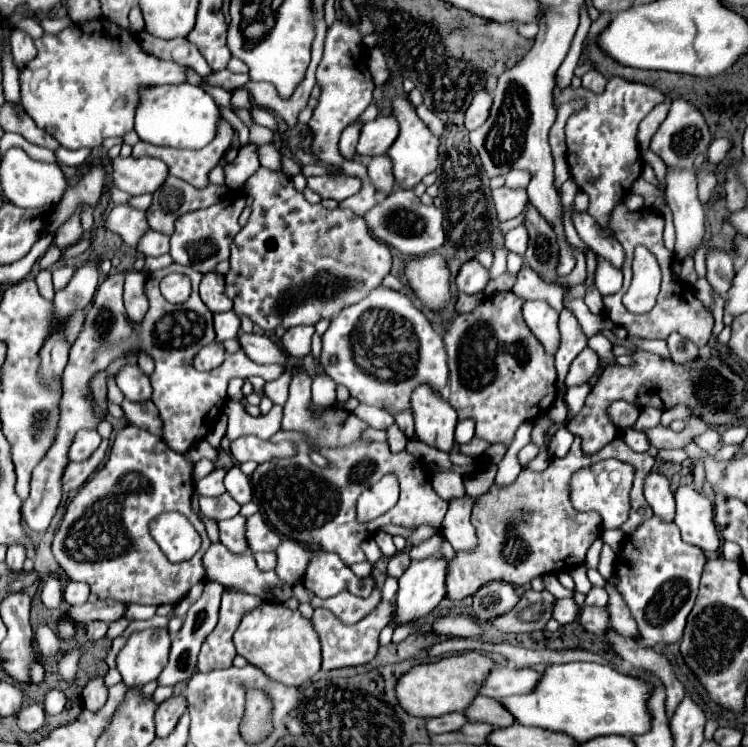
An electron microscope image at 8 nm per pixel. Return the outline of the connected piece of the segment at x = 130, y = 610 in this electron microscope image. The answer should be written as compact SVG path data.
M132 604L126 608L126 618L128 620L148 620L156 614L156 608L154 606L138 606L138 604Z

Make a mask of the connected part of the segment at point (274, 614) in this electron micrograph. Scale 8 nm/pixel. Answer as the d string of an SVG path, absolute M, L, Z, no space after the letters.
M266 602L248 612L234 634L234 642L240 656L280 684L302 686L320 670L320 640L316 638L310 620L302 618L298 610L288 610L282 604Z

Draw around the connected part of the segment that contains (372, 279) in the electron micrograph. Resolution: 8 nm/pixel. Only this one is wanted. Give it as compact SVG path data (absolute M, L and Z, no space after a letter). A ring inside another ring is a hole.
M258 168L246 182L246 192L252 196L252 214L248 224L236 234L230 254L230 272L226 276L226 294L234 302L238 316L250 316L264 332L278 326L290 328L300 324L314 326L320 318L332 318L342 308L360 302L370 290L382 284L392 268L392 254L388 246L376 240L362 216L350 210L328 210L322 204L310 204L302 192L292 184L292 178Z

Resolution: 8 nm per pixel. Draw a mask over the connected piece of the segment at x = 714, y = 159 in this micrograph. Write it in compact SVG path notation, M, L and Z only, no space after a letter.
M728 138L714 139L707 152L707 160L712 165L719 164L727 155L731 147L731 142Z

